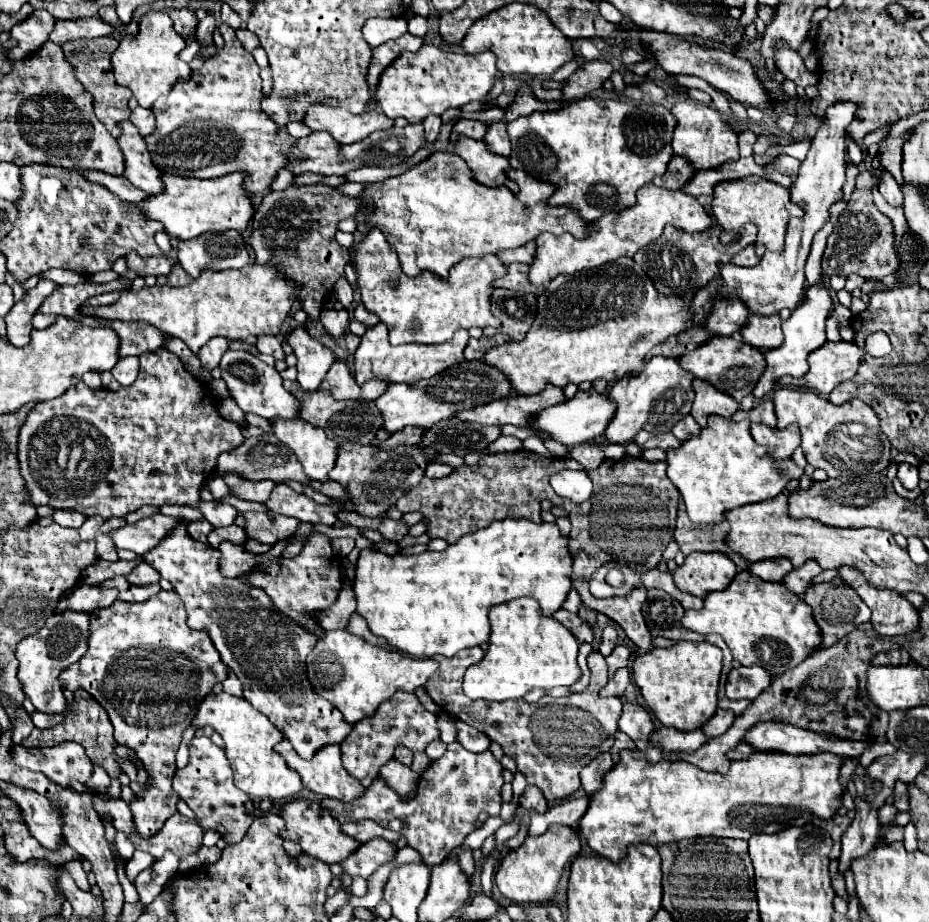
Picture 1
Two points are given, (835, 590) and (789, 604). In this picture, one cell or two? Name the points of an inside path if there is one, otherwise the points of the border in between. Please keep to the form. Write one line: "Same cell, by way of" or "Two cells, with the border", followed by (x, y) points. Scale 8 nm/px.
Two cells, with the border (802, 597), (803, 600), (812, 608), (814, 621), (816, 622), (816, 625), (818, 625), (818, 627), (820, 628), (822, 642), (820, 643), (818, 649)

